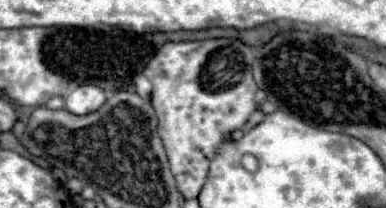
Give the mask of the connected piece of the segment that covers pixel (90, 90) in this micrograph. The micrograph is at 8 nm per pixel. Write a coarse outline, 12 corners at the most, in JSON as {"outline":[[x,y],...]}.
{"outline":[[78,86],[66,98],[72,114],[90,114],[106,102],[98,86]]}

